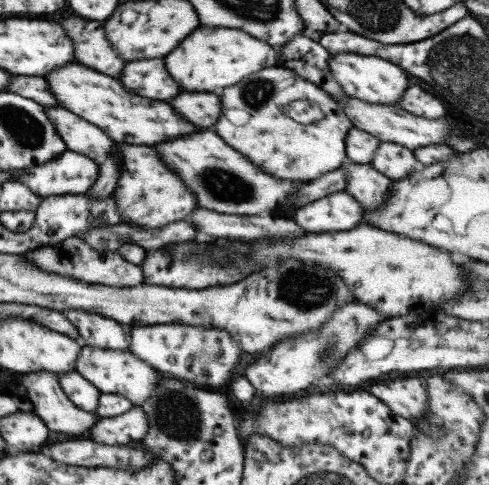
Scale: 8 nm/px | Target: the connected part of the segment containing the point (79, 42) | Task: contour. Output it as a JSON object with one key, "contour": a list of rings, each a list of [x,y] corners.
{"contour":[[[62,18],[60,24],[74,40],[74,55],[77,62],[90,66],[92,70],[117,78],[127,63],[118,51],[112,48],[104,34],[103,21],[88,21],[80,18]]]}

